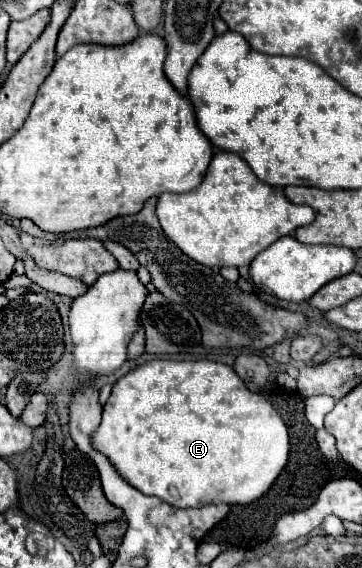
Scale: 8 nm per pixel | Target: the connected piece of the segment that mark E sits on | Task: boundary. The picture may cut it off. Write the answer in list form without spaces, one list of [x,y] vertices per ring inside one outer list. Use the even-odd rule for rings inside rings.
[[[153,359],[147,361],[145,365],[137,367],[137,369],[131,369],[127,375],[123,375],[113,385],[113,393],[107,399],[107,403],[103,405],[101,425],[97,427],[97,431],[93,431],[91,443],[99,453],[103,453],[109,459],[109,463],[115,467],[115,471],[129,485],[133,485],[135,489],[139,489],[145,495],[155,495],[155,497],[167,501],[173,507],[201,507],[201,505],[207,505],[207,503],[227,503],[227,505],[253,503],[271,487],[271,483],[283,471],[283,467],[287,463],[287,455],[289,455],[289,433],[287,433],[287,427],[285,427],[283,419],[273,409],[273,405],[263,395],[251,393],[229,365],[215,363],[215,361],[210,360]]]

